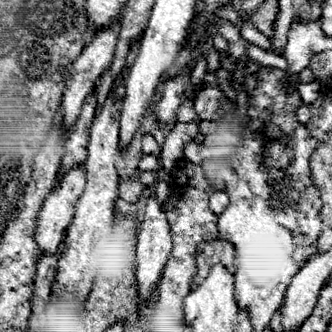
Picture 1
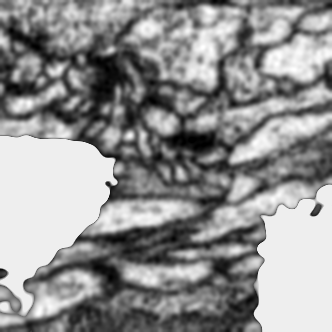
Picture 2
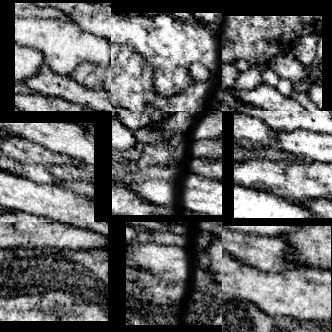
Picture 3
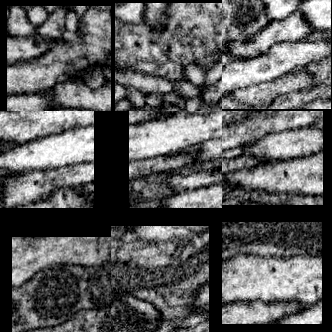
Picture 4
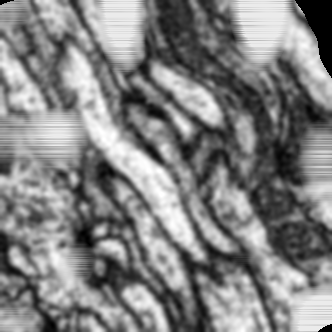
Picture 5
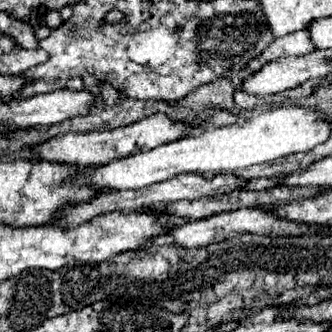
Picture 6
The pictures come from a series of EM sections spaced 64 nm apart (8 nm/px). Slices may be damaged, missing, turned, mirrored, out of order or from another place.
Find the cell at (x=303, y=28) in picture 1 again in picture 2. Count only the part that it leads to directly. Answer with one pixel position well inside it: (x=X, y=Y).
(x=18, y=105)

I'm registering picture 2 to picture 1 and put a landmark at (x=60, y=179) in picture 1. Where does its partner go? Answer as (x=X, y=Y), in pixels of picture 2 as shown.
(x=242, y=251)

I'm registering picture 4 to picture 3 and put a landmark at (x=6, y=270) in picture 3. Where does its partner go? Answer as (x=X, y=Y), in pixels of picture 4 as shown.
(x=293, y=228)

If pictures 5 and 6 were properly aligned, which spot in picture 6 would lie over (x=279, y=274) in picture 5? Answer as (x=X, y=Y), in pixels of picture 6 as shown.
(x=3, y=258)

